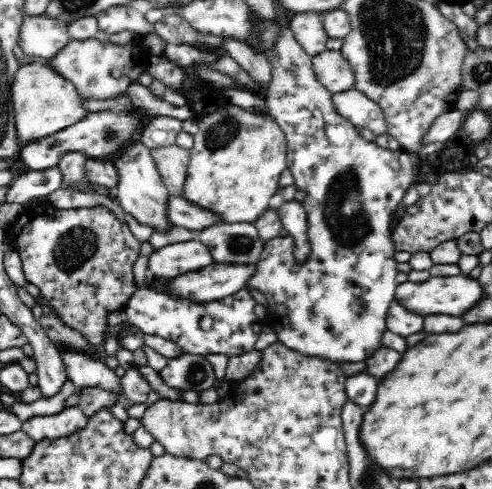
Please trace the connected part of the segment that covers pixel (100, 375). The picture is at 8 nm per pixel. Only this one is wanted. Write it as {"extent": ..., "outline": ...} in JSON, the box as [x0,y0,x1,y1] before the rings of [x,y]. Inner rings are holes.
{"extent":[61,349,121,394],"outline":[[[71,349],[67,352],[62,351],[61,358],[63,358],[67,381],[77,389],[97,386],[121,394],[119,377],[105,362],[93,360],[83,352]]]}

